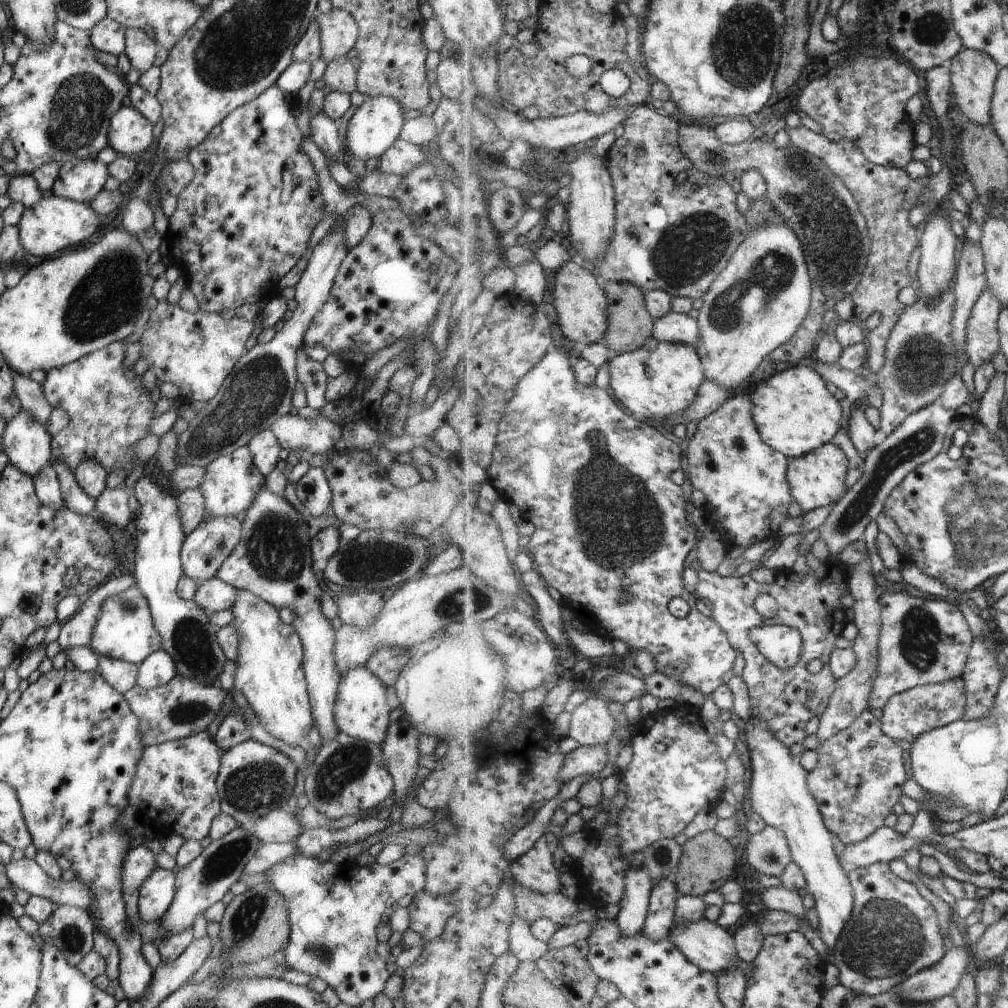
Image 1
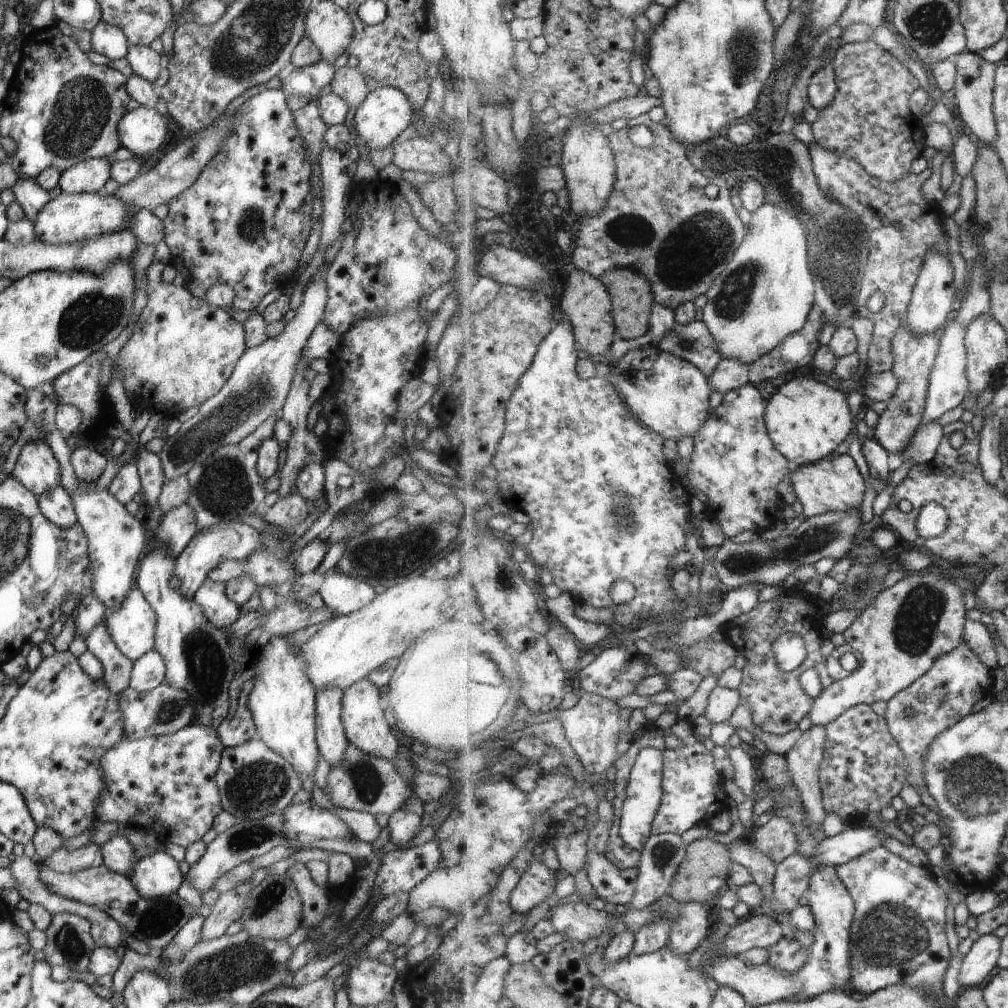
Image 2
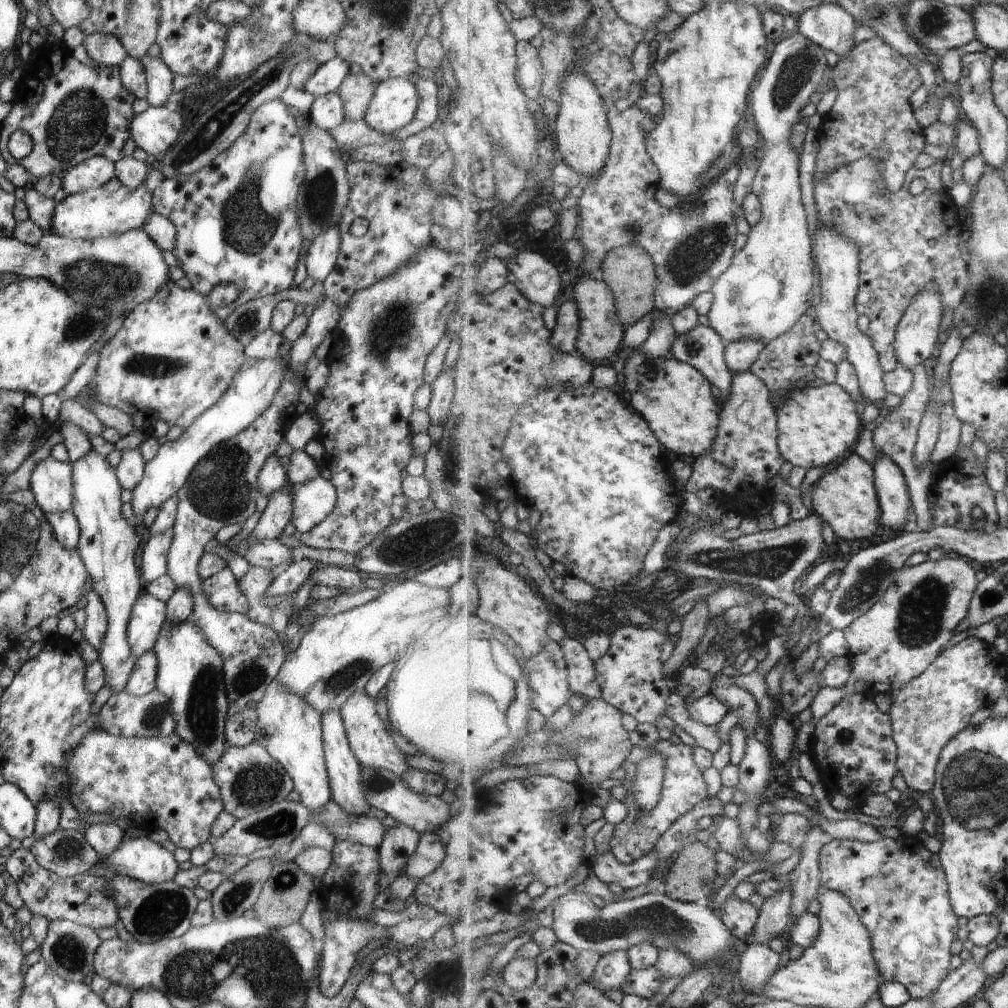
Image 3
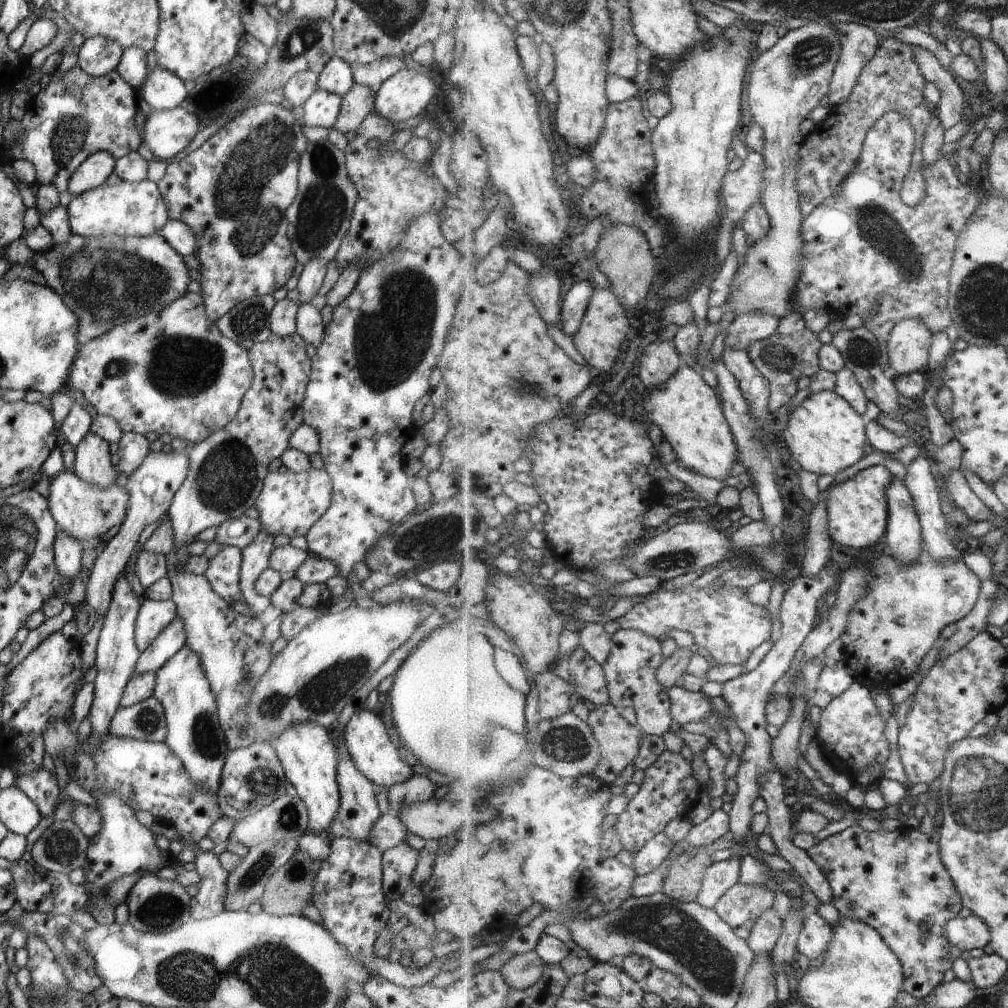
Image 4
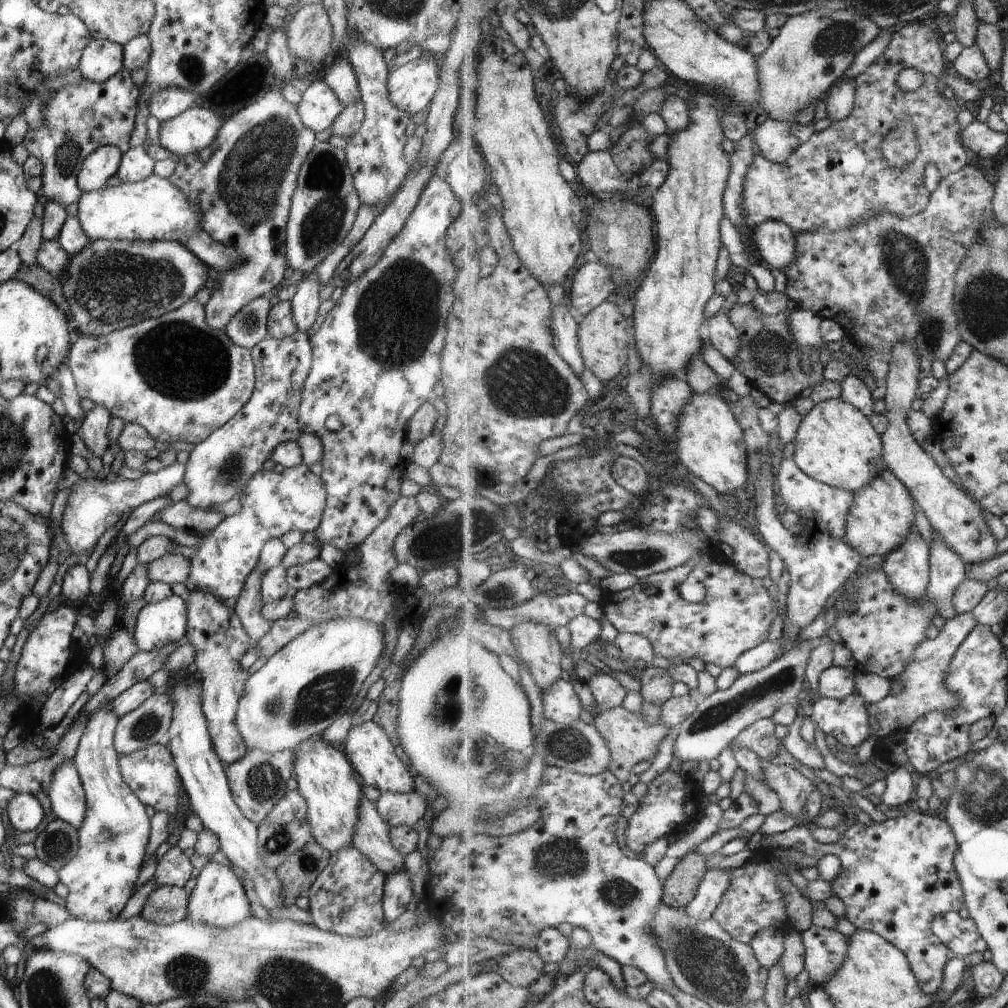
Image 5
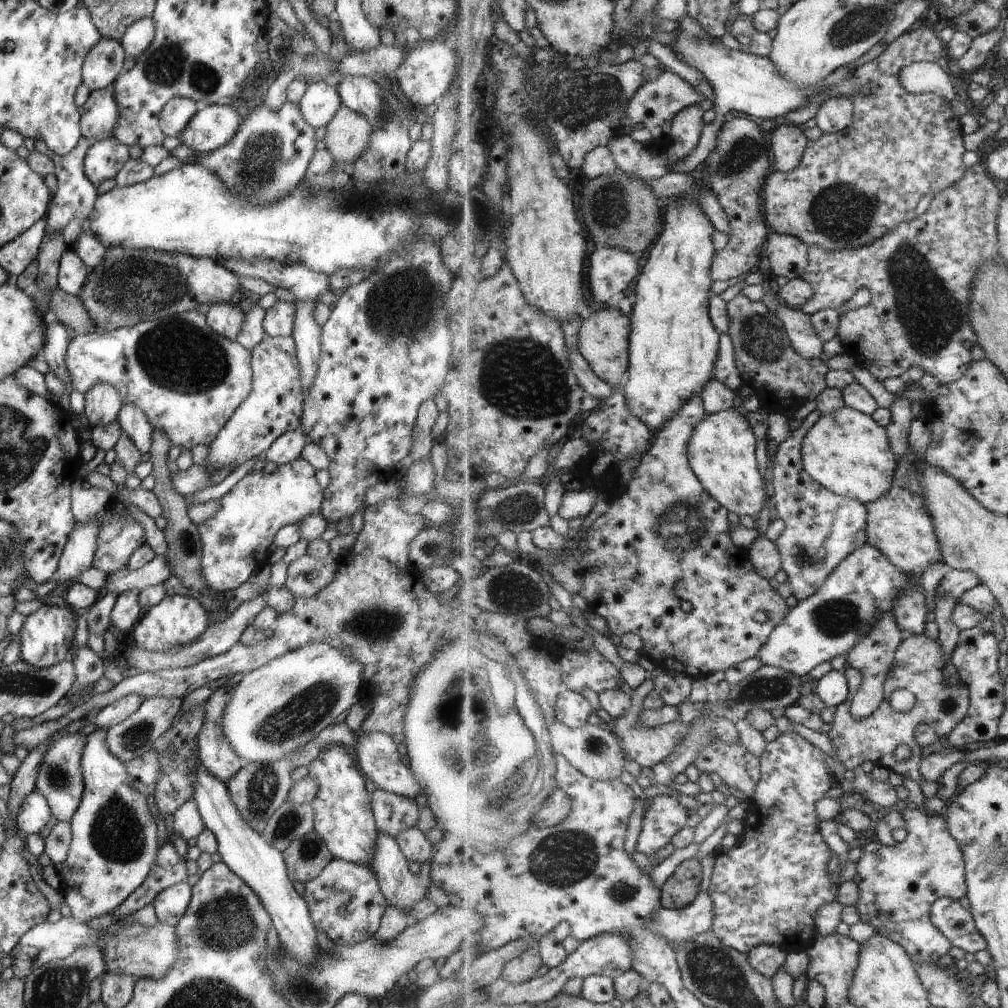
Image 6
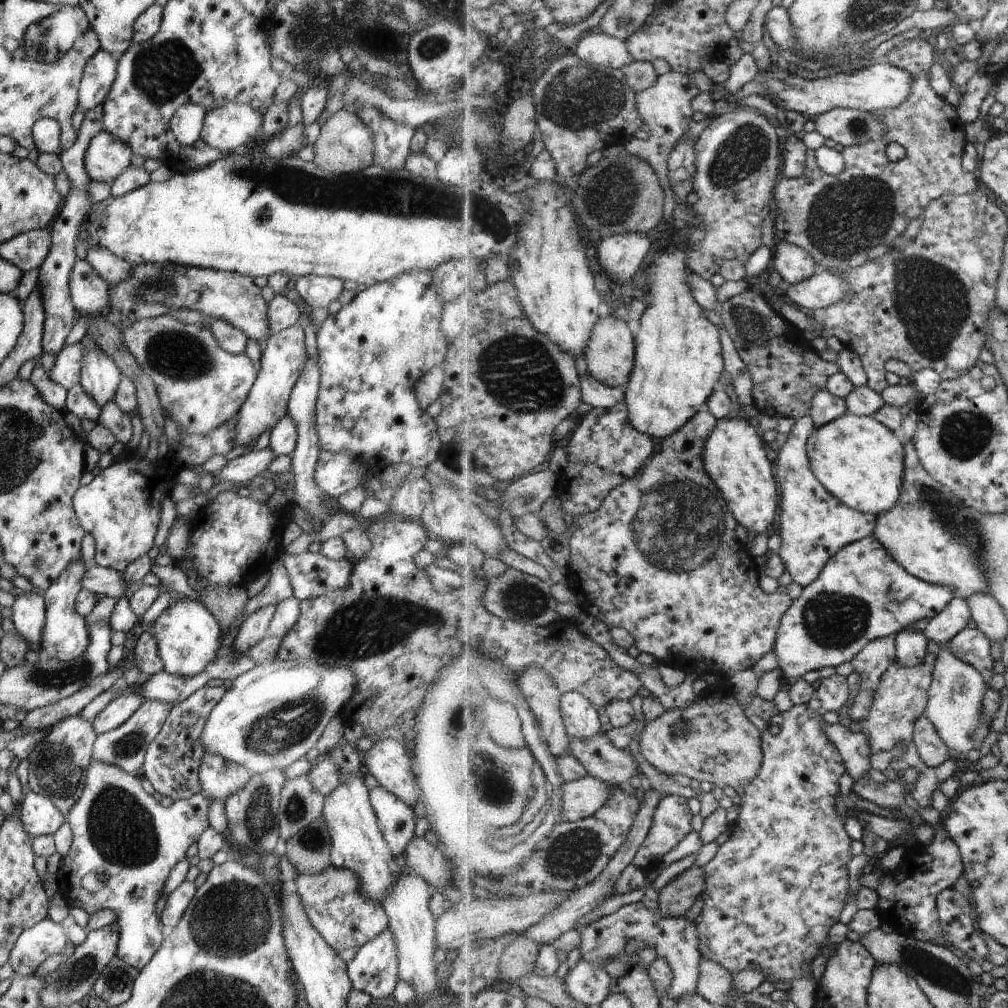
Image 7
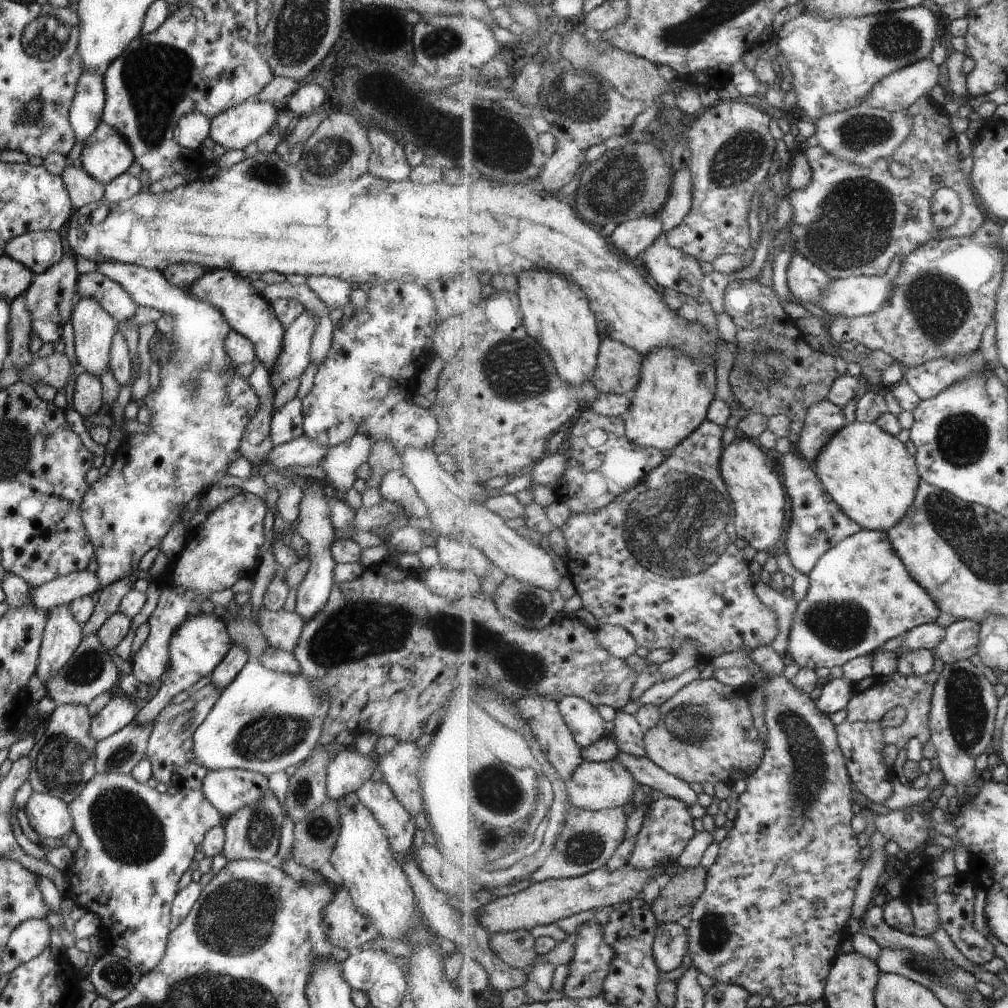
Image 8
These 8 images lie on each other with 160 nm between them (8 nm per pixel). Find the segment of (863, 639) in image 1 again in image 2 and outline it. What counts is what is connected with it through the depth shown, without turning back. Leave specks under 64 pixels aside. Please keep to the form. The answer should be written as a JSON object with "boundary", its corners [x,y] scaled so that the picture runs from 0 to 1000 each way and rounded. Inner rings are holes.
{"boundary":[[[807,720],[796,726],[795,731],[779,749],[787,778],[791,780],[799,800],[801,817],[813,823],[815,823],[815,817],[820,810],[813,771],[819,733],[818,721]]]}

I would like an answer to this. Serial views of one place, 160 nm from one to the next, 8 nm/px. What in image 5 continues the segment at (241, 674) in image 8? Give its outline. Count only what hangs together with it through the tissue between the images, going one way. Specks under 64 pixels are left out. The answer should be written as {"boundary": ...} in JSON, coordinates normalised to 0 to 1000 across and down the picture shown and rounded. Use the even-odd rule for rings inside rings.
{"boundary":[[[337,613],[328,614],[322,617],[317,617],[313,621],[308,621],[305,625],[296,629],[291,635],[283,638],[273,649],[270,649],[268,653],[248,672],[242,679],[242,687],[236,692],[234,700],[234,708],[232,710],[232,717],[234,718],[236,727],[240,730],[240,735],[245,743],[257,743],[261,746],[271,748],[275,745],[282,745],[283,743],[290,743],[293,739],[296,739],[299,735],[310,731],[312,728],[317,729],[323,720],[326,720],[334,711],[337,711],[348,700],[348,695],[352,692],[360,675],[364,673],[368,664],[372,661],[377,648],[380,643],[380,628],[376,625],[375,619],[368,616],[363,616],[359,613]]]}

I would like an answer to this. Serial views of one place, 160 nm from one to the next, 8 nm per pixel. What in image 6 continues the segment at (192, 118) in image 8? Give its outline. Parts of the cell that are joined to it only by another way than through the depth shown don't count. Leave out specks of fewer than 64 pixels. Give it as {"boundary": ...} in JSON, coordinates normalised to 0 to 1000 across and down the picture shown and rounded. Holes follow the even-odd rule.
{"boundary":[[[170,96],[157,113],[157,122],[163,135],[178,135],[184,122],[195,111],[193,100],[188,96]]]}

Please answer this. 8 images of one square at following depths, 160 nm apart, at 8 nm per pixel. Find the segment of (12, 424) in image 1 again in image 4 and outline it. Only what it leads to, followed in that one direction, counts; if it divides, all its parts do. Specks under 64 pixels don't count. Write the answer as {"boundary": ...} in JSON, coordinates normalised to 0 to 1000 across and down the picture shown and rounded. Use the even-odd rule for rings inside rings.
{"boundary":[[[64,465],[64,467],[50,473],[47,486],[47,504],[56,518],[57,525],[61,524],[66,527],[71,533],[80,536],[83,541],[88,538],[90,533],[100,532],[109,523],[119,520],[128,494],[125,483],[119,484],[112,480],[101,485],[83,479],[69,465]]]}

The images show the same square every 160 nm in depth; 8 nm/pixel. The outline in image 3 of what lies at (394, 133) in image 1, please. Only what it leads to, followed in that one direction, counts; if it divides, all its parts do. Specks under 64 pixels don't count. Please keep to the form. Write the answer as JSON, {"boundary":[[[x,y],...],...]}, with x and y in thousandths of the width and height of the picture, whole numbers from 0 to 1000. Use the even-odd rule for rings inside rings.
{"boundary":[[[399,75],[380,79],[371,87],[360,120],[369,129],[386,133],[410,118],[416,99],[411,77]]]}

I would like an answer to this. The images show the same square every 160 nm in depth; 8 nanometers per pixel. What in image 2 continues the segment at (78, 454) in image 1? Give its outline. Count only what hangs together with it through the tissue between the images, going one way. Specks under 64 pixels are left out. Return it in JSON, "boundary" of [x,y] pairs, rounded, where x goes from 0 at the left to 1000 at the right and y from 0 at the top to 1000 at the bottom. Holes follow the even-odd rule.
{"boundary":[[[93,348],[75,363],[61,369],[57,375],[53,375],[50,382],[57,393],[58,401],[72,401],[74,405],[80,407],[80,421],[76,423],[73,431],[83,432],[86,436],[78,437],[75,442],[88,442],[92,446],[103,450],[104,446],[110,444],[112,436],[105,432],[105,425],[111,417],[116,418],[113,413],[110,401],[106,399],[106,393],[100,383],[98,383],[98,363],[105,351],[101,348]]]}

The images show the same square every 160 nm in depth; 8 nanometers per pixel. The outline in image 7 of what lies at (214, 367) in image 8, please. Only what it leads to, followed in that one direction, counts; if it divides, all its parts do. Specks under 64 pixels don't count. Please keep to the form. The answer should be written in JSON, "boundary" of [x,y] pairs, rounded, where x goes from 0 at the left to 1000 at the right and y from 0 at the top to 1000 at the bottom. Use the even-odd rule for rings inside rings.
{"boundary":[[[95,244],[85,246],[83,257],[110,284],[114,284],[116,280],[121,279],[129,271],[131,265],[125,258],[114,254],[106,247]],[[234,411],[205,431],[180,430],[174,444],[162,440],[158,454],[153,457],[148,457],[144,451],[140,452],[136,444],[131,449],[122,448],[114,452],[107,463],[100,465],[88,480],[76,483],[72,489],[71,503],[78,522],[92,533],[92,561],[121,568],[129,557],[144,551],[152,542],[160,497],[168,489],[171,472],[178,465],[199,462],[211,450],[222,452],[232,442],[233,420]]]}

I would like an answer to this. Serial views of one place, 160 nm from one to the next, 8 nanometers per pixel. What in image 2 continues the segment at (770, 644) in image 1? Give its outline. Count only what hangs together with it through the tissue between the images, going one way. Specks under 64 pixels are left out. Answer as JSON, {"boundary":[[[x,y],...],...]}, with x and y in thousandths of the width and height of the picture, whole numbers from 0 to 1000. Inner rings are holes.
{"boundary":[[[779,627],[767,637],[763,651],[768,653],[774,665],[786,667],[799,657],[801,652],[800,639],[789,627]]]}

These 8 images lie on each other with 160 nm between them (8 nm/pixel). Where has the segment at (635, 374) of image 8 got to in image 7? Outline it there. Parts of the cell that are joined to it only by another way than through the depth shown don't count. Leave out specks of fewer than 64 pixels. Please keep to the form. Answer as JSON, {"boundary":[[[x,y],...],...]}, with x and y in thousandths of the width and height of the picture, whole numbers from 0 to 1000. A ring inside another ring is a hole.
{"boundary":[[[600,310],[587,329],[586,338],[578,351],[582,367],[600,383],[620,385],[631,363],[631,337],[618,317]]]}

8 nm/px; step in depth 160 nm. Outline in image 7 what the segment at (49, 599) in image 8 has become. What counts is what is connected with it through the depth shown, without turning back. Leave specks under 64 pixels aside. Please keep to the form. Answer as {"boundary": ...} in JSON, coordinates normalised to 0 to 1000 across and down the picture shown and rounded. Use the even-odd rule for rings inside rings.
{"boundary":[[[94,561],[87,562],[87,564],[81,569],[79,577],[80,584],[115,594],[121,591],[128,580],[122,575],[121,568]]]}

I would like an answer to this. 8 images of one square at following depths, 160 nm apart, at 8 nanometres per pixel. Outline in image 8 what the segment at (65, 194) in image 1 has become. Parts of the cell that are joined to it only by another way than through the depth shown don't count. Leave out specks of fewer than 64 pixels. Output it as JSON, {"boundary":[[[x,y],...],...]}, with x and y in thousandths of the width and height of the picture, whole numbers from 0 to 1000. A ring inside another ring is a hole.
{"boundary":[[[102,121],[81,141],[78,155],[81,168],[103,184],[123,172],[132,160],[123,136]]]}

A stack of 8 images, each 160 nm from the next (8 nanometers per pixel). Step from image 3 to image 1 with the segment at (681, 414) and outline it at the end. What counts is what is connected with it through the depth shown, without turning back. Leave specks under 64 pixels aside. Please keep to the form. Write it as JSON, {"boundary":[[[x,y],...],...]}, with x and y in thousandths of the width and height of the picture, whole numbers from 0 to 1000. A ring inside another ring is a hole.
{"boundary":[[[647,334],[635,347],[616,352],[603,347],[602,352],[607,391],[625,411],[636,413],[645,421],[654,422],[655,417],[684,407],[699,379],[698,363],[688,343],[654,339]]]}

